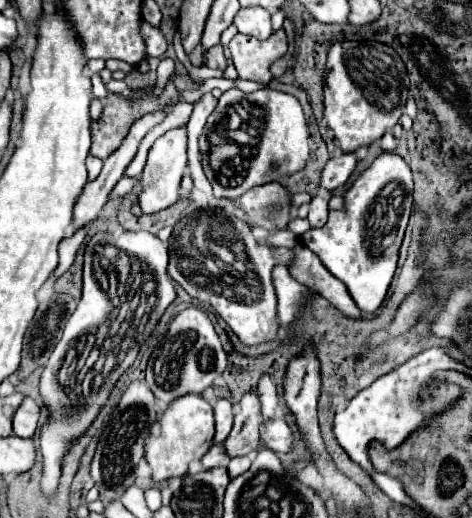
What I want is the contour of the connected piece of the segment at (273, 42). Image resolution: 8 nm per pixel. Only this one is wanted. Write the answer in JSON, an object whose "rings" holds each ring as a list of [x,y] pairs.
{"rings":[[[284,30],[272,34],[268,40],[256,40],[252,36],[236,34],[228,44],[232,52],[234,66],[238,70],[238,78],[270,82],[270,64],[286,54],[288,40]]]}

